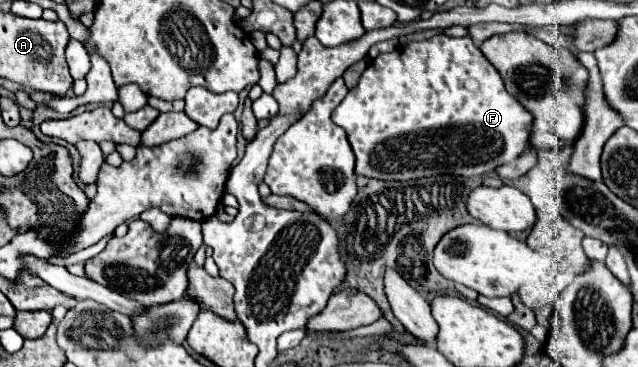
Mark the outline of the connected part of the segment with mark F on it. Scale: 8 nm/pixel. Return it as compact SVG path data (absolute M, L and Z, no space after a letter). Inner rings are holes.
M437 34L389 54L379 54L369 62L359 84L349 90L331 118L347 132L357 158L355 172L377 180L415 180L437 174L483 176L531 148L531 112L505 90L501 74L467 36L449 38Z

